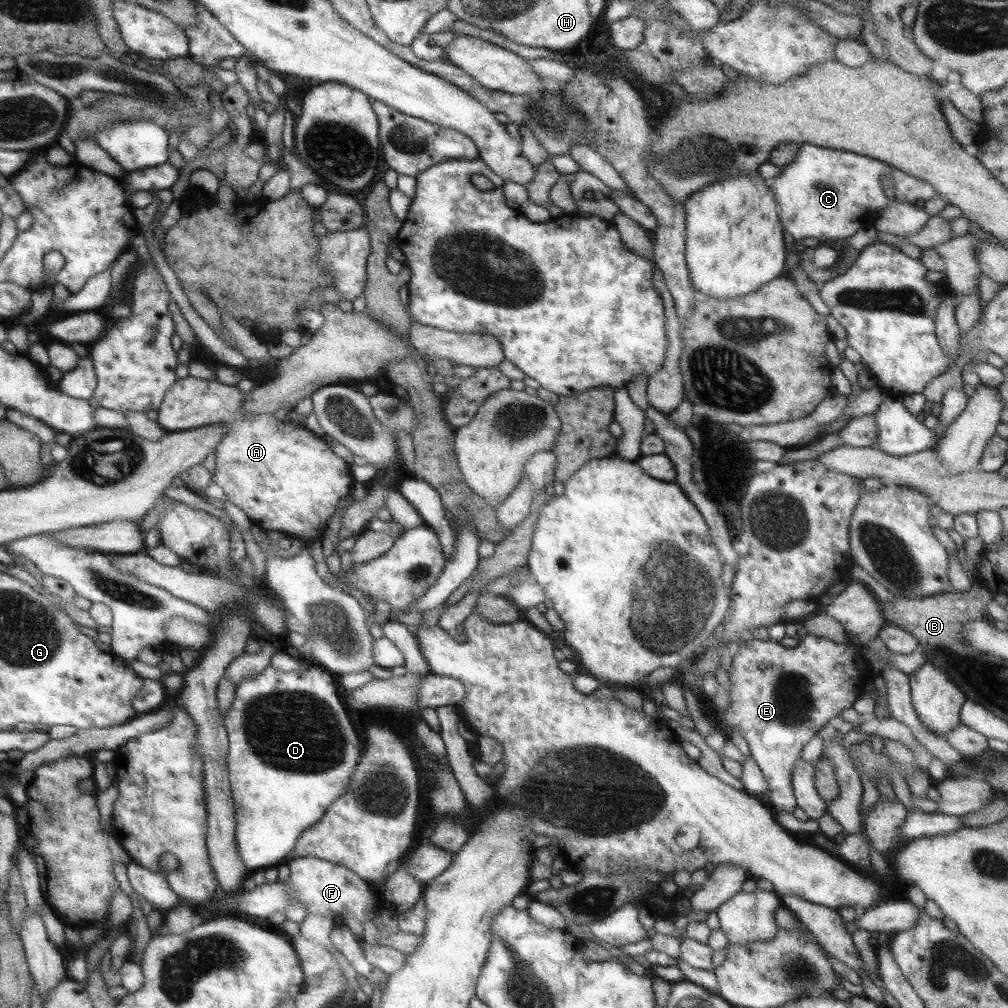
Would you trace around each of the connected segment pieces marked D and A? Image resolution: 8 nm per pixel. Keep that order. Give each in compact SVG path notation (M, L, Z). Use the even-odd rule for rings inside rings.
M314 663L305 669L300 669L299 671L293 670L291 672L279 672L271 665L267 665L257 676L251 676L245 680L241 680L234 688L234 699L226 715L223 717L228 739L227 772L231 796L237 815L238 833L235 844L244 867L252 872L264 870L267 867L273 867L279 862L283 862L288 854L294 850L299 835L308 826L315 824L323 816L327 807L347 790L349 779L354 771L353 768L355 768L359 760L362 746L361 740L359 740L359 734L357 734L357 730L355 730L355 726L353 726L351 718L349 718L345 701L339 695L341 688L337 681L338 679L335 675Z
M187 375L178 378L165 393L157 407L156 423L169 431L182 431L219 423L224 426L221 440L216 444L215 470L212 482L223 490L227 500L239 507L259 529L279 531L289 537L304 541L323 539L327 522L334 514L343 496L356 495L357 487L350 473L350 466L332 452L328 440L316 437L304 425L293 427L285 419L278 423L272 414L244 416L240 410L246 393L239 392L235 385L225 385L217 380L201 380Z

